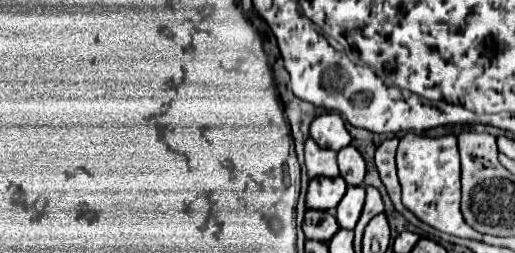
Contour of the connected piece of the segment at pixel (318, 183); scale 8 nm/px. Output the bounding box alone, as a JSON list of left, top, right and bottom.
[306,176,348,210]

